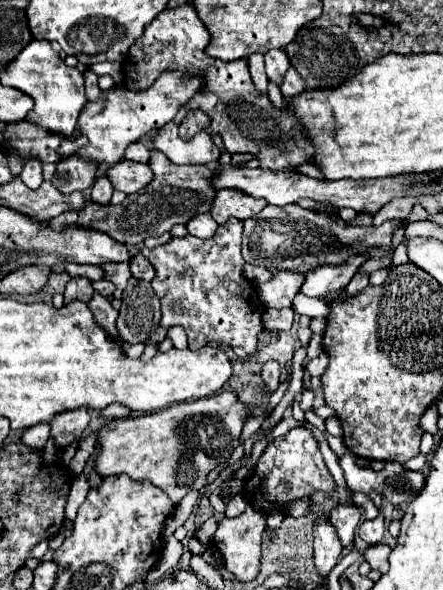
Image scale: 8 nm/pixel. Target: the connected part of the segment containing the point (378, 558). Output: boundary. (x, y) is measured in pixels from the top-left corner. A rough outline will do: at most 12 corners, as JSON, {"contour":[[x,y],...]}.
{"contour":[[378,543],[364,551],[372,569],[388,571],[390,547]]}

